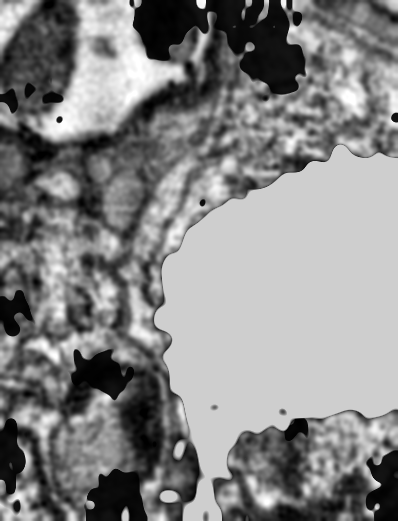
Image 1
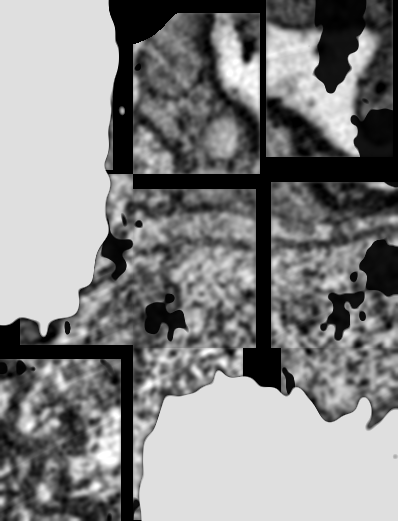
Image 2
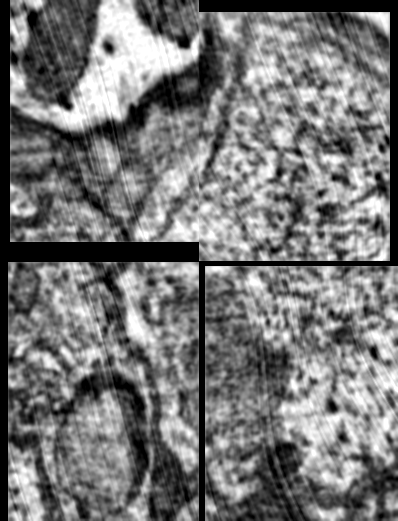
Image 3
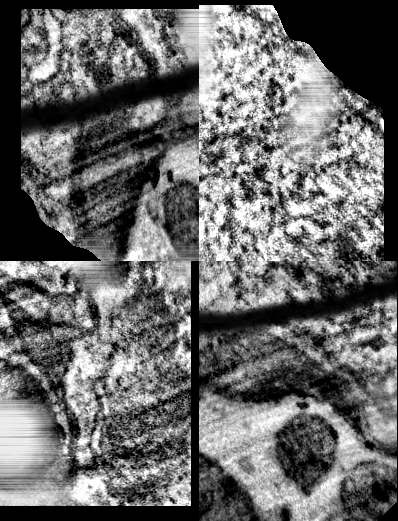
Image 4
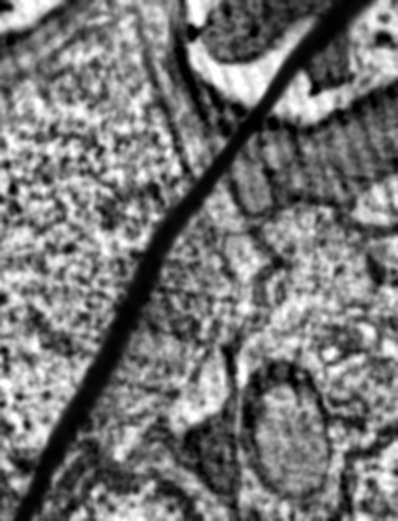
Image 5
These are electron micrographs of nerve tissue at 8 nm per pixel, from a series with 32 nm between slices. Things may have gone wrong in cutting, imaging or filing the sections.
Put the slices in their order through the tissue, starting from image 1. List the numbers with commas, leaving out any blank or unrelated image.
1, 4, 3, 2, 5

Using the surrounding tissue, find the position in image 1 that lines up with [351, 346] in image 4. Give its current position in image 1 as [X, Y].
[251, 97]

